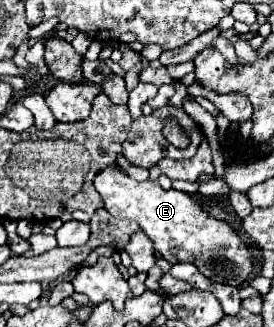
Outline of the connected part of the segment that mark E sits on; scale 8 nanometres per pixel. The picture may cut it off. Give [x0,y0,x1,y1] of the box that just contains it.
[94,166,252,286]

